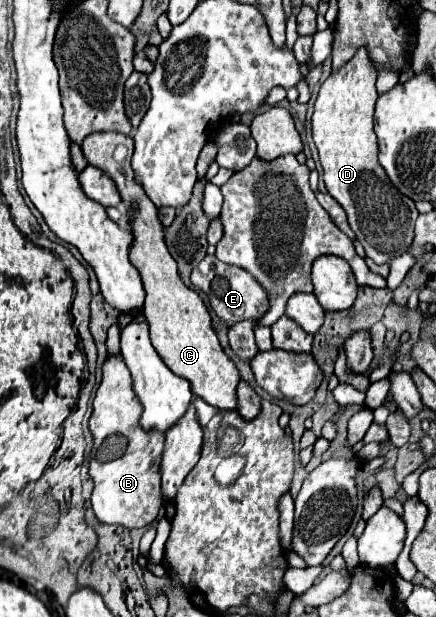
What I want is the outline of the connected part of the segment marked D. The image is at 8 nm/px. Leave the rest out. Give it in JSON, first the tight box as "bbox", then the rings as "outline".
{"bbox":[312,48,418,264],"outline":[[[360,48],[348,64],[320,86],[312,114],[312,136],[330,196],[348,214],[348,224],[364,246],[366,256],[376,264],[384,264],[410,248],[418,210],[408,196],[396,190],[378,162],[378,144],[372,130],[374,104],[378,100],[374,82],[376,70],[372,68],[366,48]]]}

